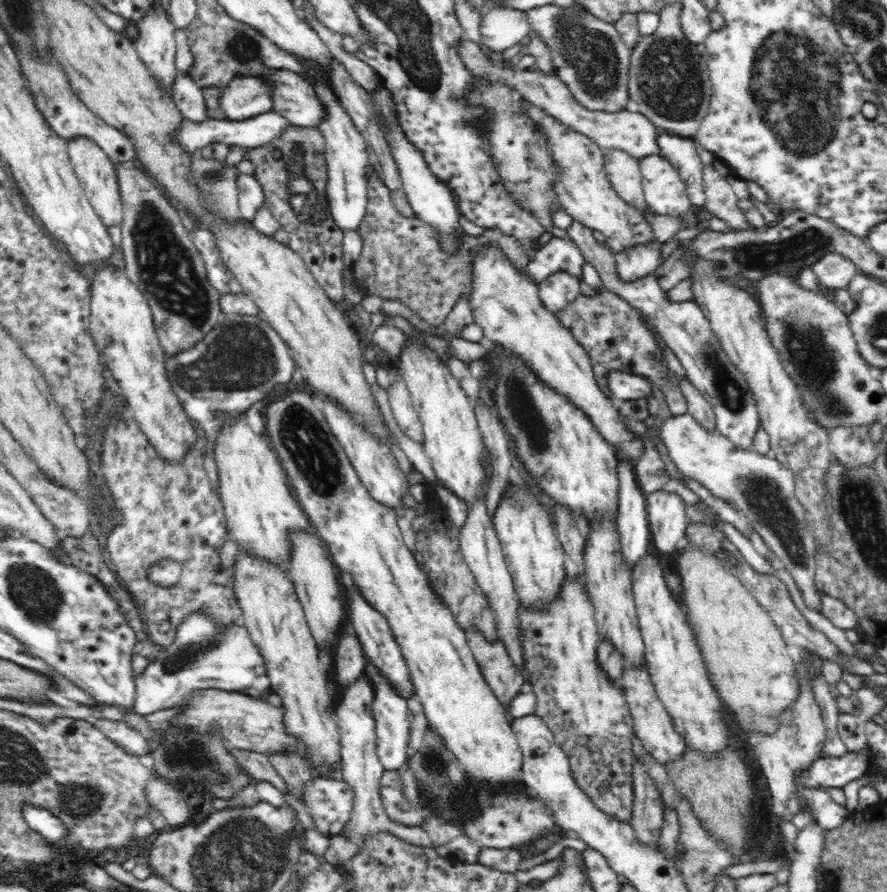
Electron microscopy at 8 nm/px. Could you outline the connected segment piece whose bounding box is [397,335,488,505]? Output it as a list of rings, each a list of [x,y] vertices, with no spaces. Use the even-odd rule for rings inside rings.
[[[406,335],[406,346],[402,348],[402,354],[397,360],[398,375],[405,382],[423,424],[422,446],[439,480],[437,484],[468,505],[480,498],[480,486],[488,476],[486,471],[482,471],[488,451],[474,411],[470,408],[470,398],[452,376],[443,359],[422,341]]]

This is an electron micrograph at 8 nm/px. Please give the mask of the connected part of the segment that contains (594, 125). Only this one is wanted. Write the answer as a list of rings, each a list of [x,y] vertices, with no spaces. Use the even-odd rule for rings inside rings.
[[[533,35],[532,37],[528,37],[524,48],[516,55],[518,58],[526,54],[534,56],[536,68],[533,71],[529,71],[529,68],[523,71],[513,69],[513,67],[511,69],[505,68],[499,60],[496,60],[496,62],[491,61],[489,55],[478,43],[472,42],[467,38],[460,40],[456,49],[464,66],[474,77],[486,79],[486,81],[490,81],[492,85],[496,86],[497,82],[510,85],[526,101],[541,108],[546,114],[557,118],[559,122],[572,127],[574,131],[589,136],[601,149],[608,150],[615,148],[616,150],[623,150],[636,159],[650,156],[650,154],[661,155],[660,145],[658,145],[656,138],[664,130],[654,126],[654,123],[650,122],[650,119],[642,113],[626,110],[609,113],[588,110],[582,106],[572,96],[567,84],[554,73],[550,49],[539,36],[534,37]]]

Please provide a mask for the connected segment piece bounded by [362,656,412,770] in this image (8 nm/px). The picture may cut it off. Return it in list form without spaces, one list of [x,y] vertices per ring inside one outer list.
[[[367,660],[366,668],[362,672],[364,679],[374,685],[374,702],[372,702],[373,718],[376,730],[376,753],[385,770],[400,770],[406,762],[409,745],[411,714],[406,706],[406,700],[389,685],[389,682],[380,674],[380,671]]]

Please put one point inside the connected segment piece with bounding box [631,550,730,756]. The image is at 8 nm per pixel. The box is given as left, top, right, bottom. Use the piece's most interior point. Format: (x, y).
(682, 682)

